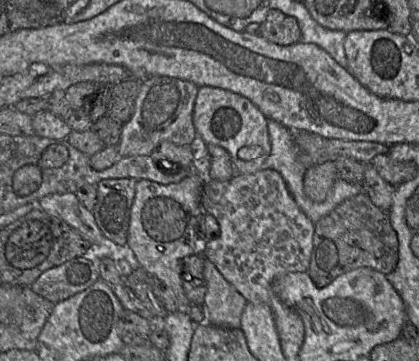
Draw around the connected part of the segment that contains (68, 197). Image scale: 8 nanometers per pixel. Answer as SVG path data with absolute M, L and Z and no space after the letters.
M68 192L47 195L38 201L38 207L66 221L91 244L109 247L112 252L111 257L116 261L123 258L117 257L118 248L122 247L103 235L96 223L93 211L84 206L76 193Z

